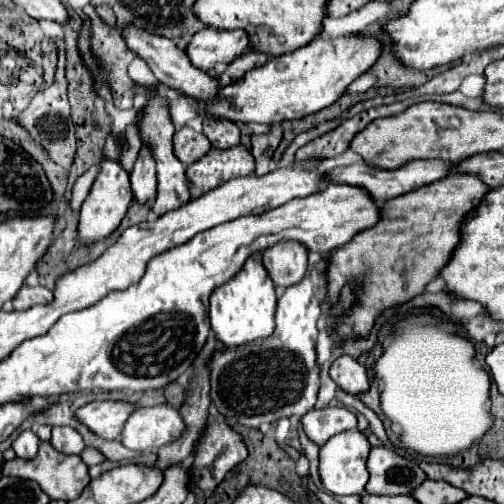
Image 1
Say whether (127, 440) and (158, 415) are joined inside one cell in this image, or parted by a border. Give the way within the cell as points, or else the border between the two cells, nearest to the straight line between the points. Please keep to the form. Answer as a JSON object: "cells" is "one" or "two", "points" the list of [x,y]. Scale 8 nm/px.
{"cells":"one","points":[[147,418]]}

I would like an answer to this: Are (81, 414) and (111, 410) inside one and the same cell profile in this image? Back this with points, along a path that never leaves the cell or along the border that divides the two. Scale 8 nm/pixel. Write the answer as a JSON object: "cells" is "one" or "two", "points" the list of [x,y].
{"cells":"one","points":[[96,415]]}

